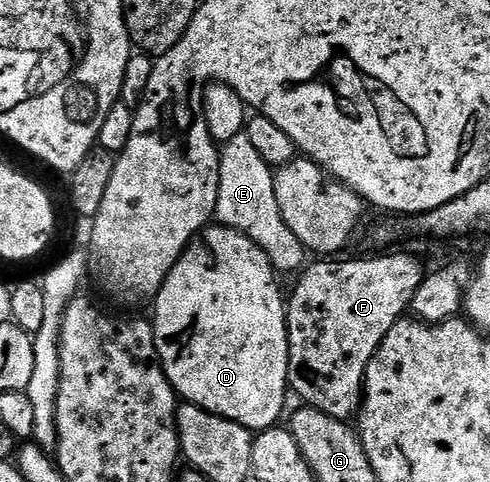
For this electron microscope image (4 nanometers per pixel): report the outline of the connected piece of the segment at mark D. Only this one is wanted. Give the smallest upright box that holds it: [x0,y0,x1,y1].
[153,223,289,431]

